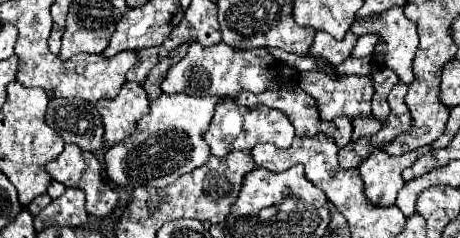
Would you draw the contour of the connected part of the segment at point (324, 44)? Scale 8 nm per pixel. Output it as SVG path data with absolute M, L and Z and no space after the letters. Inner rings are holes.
M318 32L310 48L310 56L322 56L334 66L338 66L350 56L352 48L354 48L354 36L350 32L344 36L344 40L334 40L326 32Z

